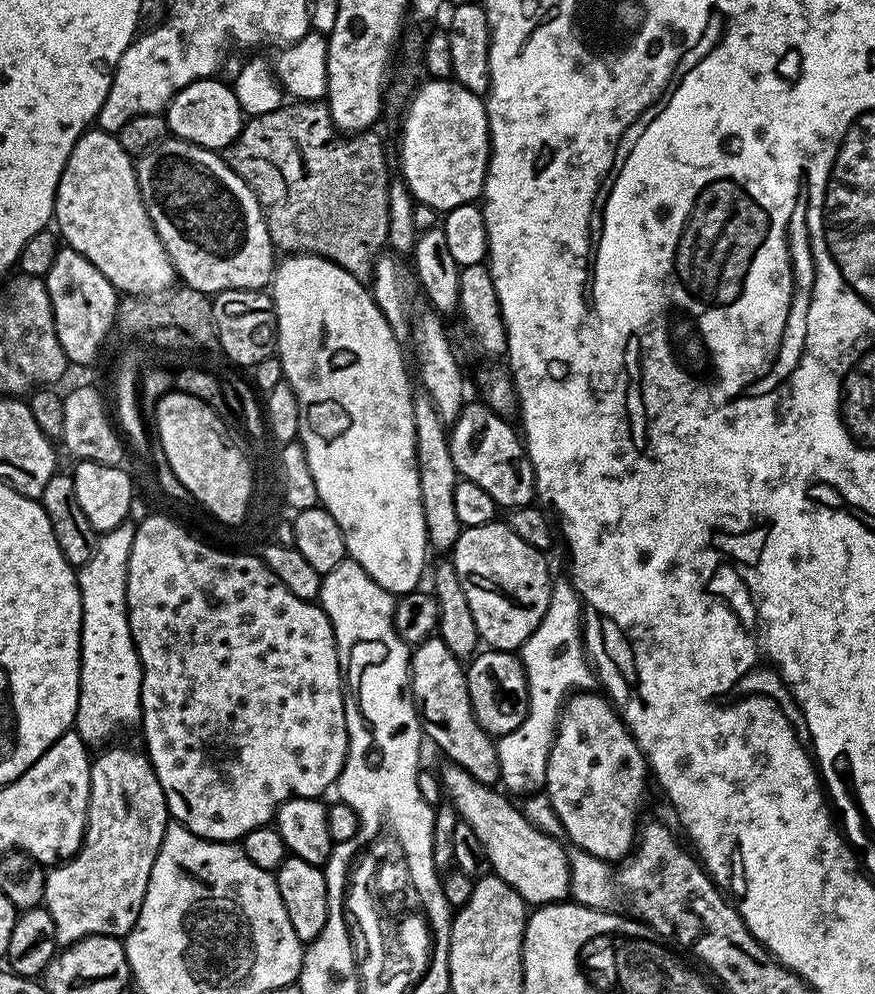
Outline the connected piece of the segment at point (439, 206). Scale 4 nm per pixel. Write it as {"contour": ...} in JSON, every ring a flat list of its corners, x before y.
{"contour":[[425,79,425,84,413,94,403,109,404,129,400,132,400,172,416,204,425,204,443,214,454,206,479,201,484,195,488,160,492,156,488,105,481,97,466,90,455,79]]}

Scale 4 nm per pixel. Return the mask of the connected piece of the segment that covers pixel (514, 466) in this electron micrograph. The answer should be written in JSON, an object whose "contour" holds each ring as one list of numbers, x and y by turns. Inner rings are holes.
{"contour":[[465,403,460,419,448,434,450,458,454,458,457,477,476,483,504,510,521,508,537,499,536,479,521,433,499,416,487,403]]}

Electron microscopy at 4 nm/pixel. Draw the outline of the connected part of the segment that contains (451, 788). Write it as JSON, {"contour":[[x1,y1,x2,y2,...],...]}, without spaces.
{"contour":[[451,762,445,765,438,772,443,795,447,803,456,807,457,817,468,824,470,830,474,830,474,835,482,841,489,869,500,876,502,882,514,886,525,905,539,906,567,901,572,890,568,869,569,849,563,848,551,836,551,831,536,828,517,805,515,808,508,801,511,799,503,791,491,784,478,782,478,778,466,774,462,766]]}

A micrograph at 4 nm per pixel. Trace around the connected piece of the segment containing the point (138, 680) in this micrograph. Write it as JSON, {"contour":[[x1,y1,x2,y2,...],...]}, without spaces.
{"contour":[[125,522,123,524,119,524,118,526,114,526,114,530,110,530,109,532,103,533,96,541,96,549,94,550,94,554,90,558,90,562,86,562,82,565,78,572,78,579,80,582,80,601,82,602,82,610,84,611,84,617,82,618,82,630,80,631,80,697,78,698,78,710,76,711,76,722,74,725,74,731,84,739,85,744,89,746,95,746,95,744,103,745,105,742,103,740,108,740,111,738,115,732,120,732,123,728,128,728,131,724,139,725,141,723,140,719,140,695,142,694,142,666,140,665,140,659,138,658,138,654,136,653,136,647,134,646,134,642,132,641,132,635,130,634,130,622,128,621,128,599,126,598,126,582,128,581,128,563,130,562,130,546,134,546,134,534,136,533,136,524,132,522]]}

